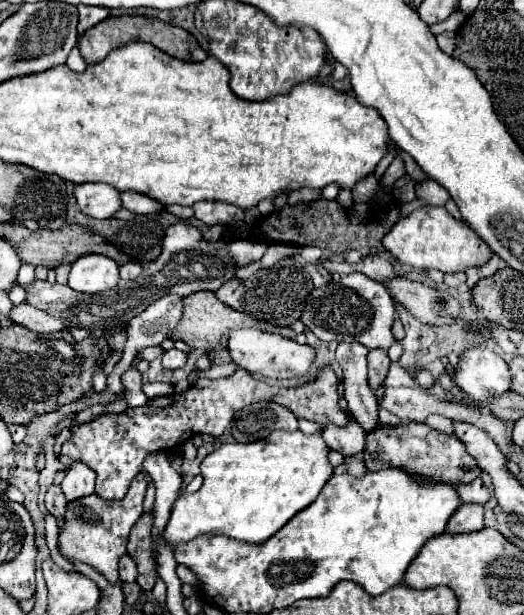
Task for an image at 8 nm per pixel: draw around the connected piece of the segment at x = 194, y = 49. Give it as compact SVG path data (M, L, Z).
M109 16L103 22L99 22L97 26L83 32L79 42L77 42L77 48L79 48L79 52L87 64L97 64L111 50L115 50L123 44L129 44L133 40L149 42L149 44L157 46L161 52L175 56L175 58L181 58L181 60L205 60L207 58L207 54L201 50L197 40L187 30L173 26L173 24L167 24L163 20L157 20L157 18L149 18L149 16Z

